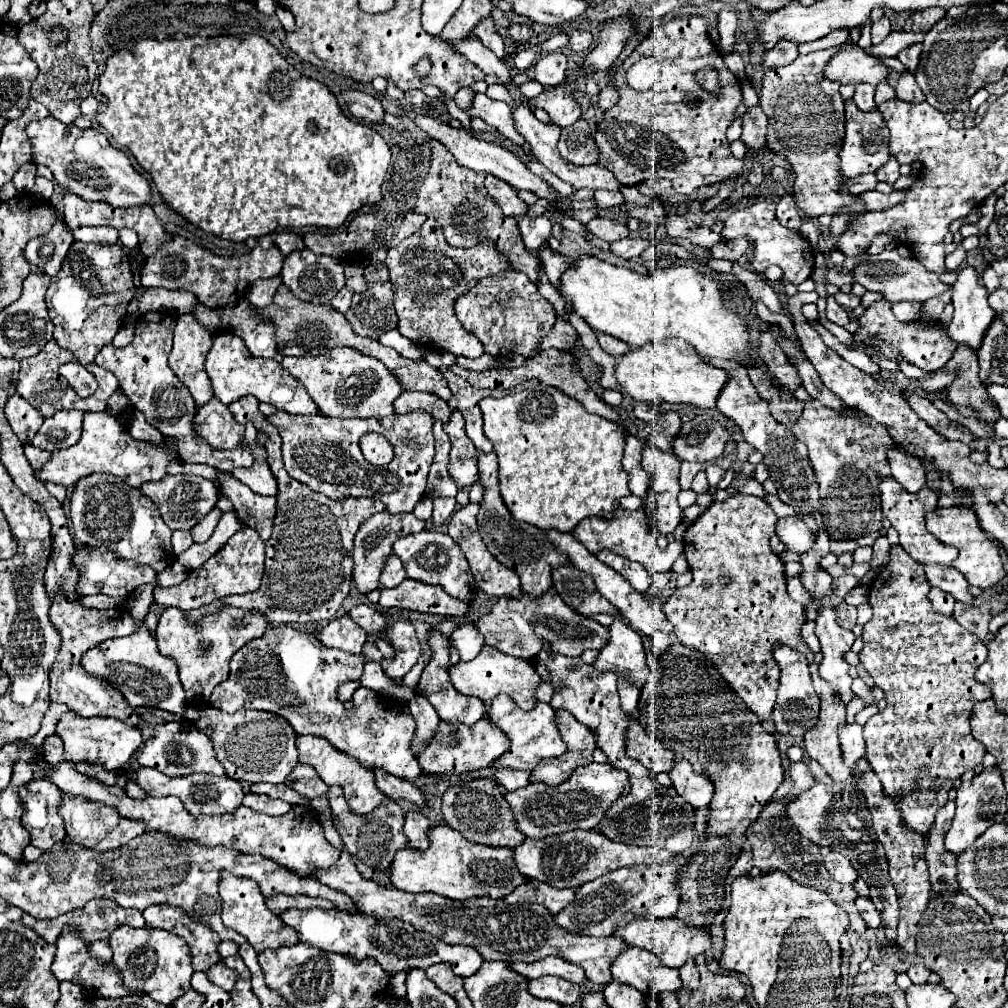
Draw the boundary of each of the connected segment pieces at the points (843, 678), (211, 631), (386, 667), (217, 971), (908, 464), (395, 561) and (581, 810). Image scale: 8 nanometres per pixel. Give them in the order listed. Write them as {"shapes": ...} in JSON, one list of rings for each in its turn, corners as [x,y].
{"shapes":[[[[819,597],[815,599],[823,605],[817,623],[817,637],[821,641],[821,653],[823,661],[819,665],[819,675],[831,683],[833,693],[841,699],[843,705],[847,705],[855,695],[851,691],[851,675],[849,665],[845,661],[845,653],[851,649],[855,635],[847,629],[841,629],[835,621],[833,601],[831,597]]],[[[169,607],[161,613],[157,625],[157,645],[167,657],[173,657],[179,665],[181,683],[187,693],[187,703],[207,707],[215,685],[223,683],[229,675],[231,657],[249,641],[261,637],[267,631],[267,617],[257,609],[223,607],[217,613],[205,615],[199,623],[189,623],[185,613]]],[[[397,621],[397,623],[389,623],[385,627],[383,633],[379,633],[377,637],[385,637],[387,643],[395,649],[395,657],[393,659],[385,659],[381,661],[381,667],[385,671],[385,675],[389,679],[403,679],[403,675],[417,663],[417,659],[421,657],[421,645],[419,639],[415,635],[415,629],[409,621]]],[[[223,961],[217,963],[215,967],[211,967],[211,969],[207,971],[207,975],[209,975],[211,983],[221,985],[225,991],[231,991],[231,987],[235,985],[235,971],[231,971],[229,967],[225,967]]],[[[889,449],[887,461],[891,467],[891,477],[895,477],[907,491],[919,491],[919,487],[925,485],[925,471],[919,467],[915,457],[909,457],[899,449]]],[[[393,555],[385,563],[385,569],[383,569],[383,575],[381,575],[381,587],[397,587],[397,585],[401,585],[403,579],[407,579],[403,563],[401,563],[399,557]]],[[[589,763],[585,767],[577,767],[567,781],[555,787],[549,787],[545,783],[529,783],[517,791],[503,789],[503,797],[515,815],[515,827],[525,837],[541,839],[569,829],[595,829],[603,819],[607,807],[611,807],[619,795],[625,795],[627,787],[629,777],[625,771],[615,769],[609,763]]]]}

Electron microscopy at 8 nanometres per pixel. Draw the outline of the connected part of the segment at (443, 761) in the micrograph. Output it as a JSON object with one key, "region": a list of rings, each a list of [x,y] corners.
{"region":[[[487,717],[469,727],[441,721],[431,743],[417,753],[417,761],[425,775],[433,775],[433,777],[463,775],[469,771],[489,767],[499,755],[503,755],[503,751],[507,751],[507,735],[503,735],[499,727],[491,725]]]}

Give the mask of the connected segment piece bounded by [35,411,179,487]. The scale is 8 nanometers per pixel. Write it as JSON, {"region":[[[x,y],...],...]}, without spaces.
{"region":[[[107,411],[99,415],[85,413],[81,439],[69,449],[51,453],[51,459],[39,471],[35,471],[35,477],[41,483],[59,483],[69,487],[69,485],[75,485],[81,475],[109,473],[119,477],[123,483],[131,487],[141,487],[147,481],[163,479],[169,461],[177,457],[179,457],[177,451],[167,441],[165,441],[165,447],[155,447],[145,441],[135,441],[127,431],[123,431],[121,423],[113,415],[107,415]]]}

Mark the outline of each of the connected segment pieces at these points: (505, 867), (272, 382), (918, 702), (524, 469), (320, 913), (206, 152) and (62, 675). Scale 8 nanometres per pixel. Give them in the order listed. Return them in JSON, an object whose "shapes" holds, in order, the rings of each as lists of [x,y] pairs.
{"shapes":[[[[447,825],[433,827],[429,839],[431,847],[427,851],[399,851],[395,863],[391,865],[393,887],[409,893],[433,893],[455,901],[465,901],[473,897],[505,899],[527,881],[527,877],[517,871],[511,849],[471,843]]],[[[227,329],[213,335],[213,347],[207,355],[205,369],[211,379],[213,393],[221,403],[229,405],[243,395],[255,395],[259,401],[271,403],[277,409],[287,411],[291,415],[319,415],[317,403],[307,395],[307,391],[303,391],[303,385],[291,379],[291,373],[285,371],[281,363],[277,363],[275,359],[247,357],[247,353],[249,351],[245,343],[237,335],[231,335]]],[[[901,545],[891,547],[889,565],[877,573],[869,589],[873,619],[863,627],[865,647],[859,653],[863,667],[875,679],[877,687],[885,691],[887,699],[887,707],[865,723],[863,737],[867,741],[867,761],[877,773],[883,793],[895,799],[901,809],[903,805],[913,807],[911,815],[901,815],[901,823],[923,837],[929,835],[935,823],[935,813],[947,805],[947,793],[955,779],[977,767],[987,753],[983,743],[975,741],[969,731],[969,715],[975,703],[991,697],[991,689],[975,679],[977,667],[987,657],[987,647],[977,635],[963,629],[953,617],[937,615],[927,599],[929,589],[931,585],[927,579],[923,579],[923,567],[919,567],[919,563],[915,563],[901,549]]],[[[537,385],[501,399],[485,397],[479,401],[483,413],[483,433],[493,443],[499,457],[499,487],[507,509],[515,519],[531,523],[539,529],[573,531],[585,517],[611,519],[621,497],[631,495],[629,473],[621,465],[623,427],[599,415],[591,415],[585,407],[555,387]]],[[[287,909],[279,915],[279,919],[293,927],[299,935],[301,943],[307,943],[311,947],[319,947],[323,951],[333,951],[339,955],[349,955],[357,961],[363,961],[365,957],[373,957],[383,971],[395,975],[399,971],[411,971],[411,969],[427,969],[433,963],[449,963],[453,967],[455,975],[469,977],[473,975],[481,965],[483,959],[481,955],[467,945],[447,945],[441,939],[417,931],[415,927],[393,919],[393,921],[379,921],[377,917],[363,915],[363,913],[347,913],[339,909]]],[[[237,35],[237,37],[211,37],[211,39],[201,39],[201,37],[185,37],[185,39],[163,39],[163,41],[157,41],[157,39],[145,39],[145,41],[141,41],[141,43],[137,43],[135,45],[135,49],[133,51],[121,51],[121,53],[117,53],[117,55],[113,55],[113,57],[109,57],[107,59],[107,67],[105,67],[105,71],[101,73],[101,77],[99,77],[99,93],[107,99],[107,107],[95,117],[97,119],[97,123],[105,129],[105,131],[109,131],[111,133],[111,137],[121,145],[121,147],[125,147],[125,149],[129,149],[133,155],[135,155],[135,159],[137,159],[137,163],[153,177],[153,181],[155,181],[155,185],[157,185],[157,189],[159,189],[159,193],[161,193],[161,197],[163,197],[163,201],[165,201],[165,205],[169,207],[169,209],[173,209],[175,213],[179,213],[185,221],[189,221],[189,223],[193,223],[195,227],[199,227],[199,229],[203,229],[203,231],[207,231],[207,233],[211,233],[211,235],[217,235],[217,237],[221,237],[221,239],[227,239],[227,241],[235,241],[235,243],[241,243],[241,241],[245,241],[245,239],[249,239],[249,237],[263,237],[263,235],[267,235],[267,233],[275,233],[275,231],[279,231],[279,227],[281,229],[285,229],[285,227],[305,227],[305,225],[317,225],[317,227],[329,227],[329,229],[339,229],[341,225],[343,225],[343,221],[351,215],[351,213],[357,213],[363,205],[375,205],[375,203],[379,203],[381,201],[381,183],[383,183],[383,179],[385,179],[385,175],[387,175],[387,169],[389,169],[389,163],[391,163],[391,149],[389,149],[389,145],[383,141],[383,137],[381,135],[377,135],[371,127],[367,127],[365,123],[361,123],[361,121],[357,121],[357,119],[349,119],[343,111],[341,111],[341,107],[339,107],[339,103],[337,103],[337,99],[335,99],[335,95],[323,85],[323,83],[319,83],[319,81],[315,81],[315,79],[307,79],[307,77],[303,77],[303,75],[299,75],[299,71],[295,69],[295,67],[291,67],[277,51],[275,51],[275,47],[269,43],[269,41],[265,41],[263,37],[259,37],[259,35]]],[[[59,593],[49,609],[49,621],[61,635],[59,655],[49,671],[49,679],[51,679],[49,699],[57,703],[65,703],[71,711],[75,711],[81,717],[115,717],[131,727],[139,725],[139,715],[127,703],[121,691],[117,691],[109,681],[99,679],[81,667],[81,657],[85,651],[97,647],[99,643],[107,639],[131,635],[137,629],[135,619],[129,615],[129,611],[127,609],[121,609],[121,611],[119,609],[107,609],[107,611],[85,609],[77,601],[67,601],[65,595]]]]}

